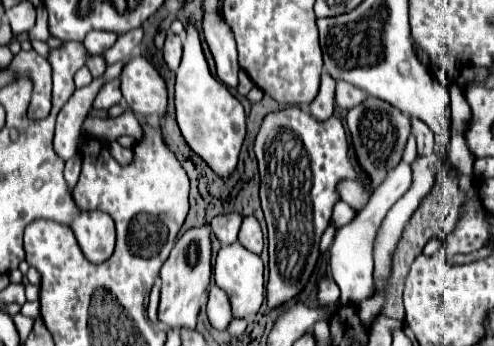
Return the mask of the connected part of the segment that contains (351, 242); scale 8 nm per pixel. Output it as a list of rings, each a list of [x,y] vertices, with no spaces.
[[[399,163],[397,167],[393,167],[391,171],[387,171],[387,177],[383,179],[383,183],[373,191],[371,201],[367,203],[367,207],[363,211],[357,213],[357,217],[339,227],[335,231],[333,243],[331,243],[331,257],[329,257],[329,267],[331,267],[331,275],[335,279],[335,283],[341,289],[341,303],[343,305],[359,305],[361,301],[365,301],[367,297],[373,295],[375,291],[375,283],[373,283],[373,241],[377,235],[377,229],[383,221],[383,217],[387,215],[387,211],[393,207],[393,203],[409,189],[411,185],[411,167],[407,163]]]

